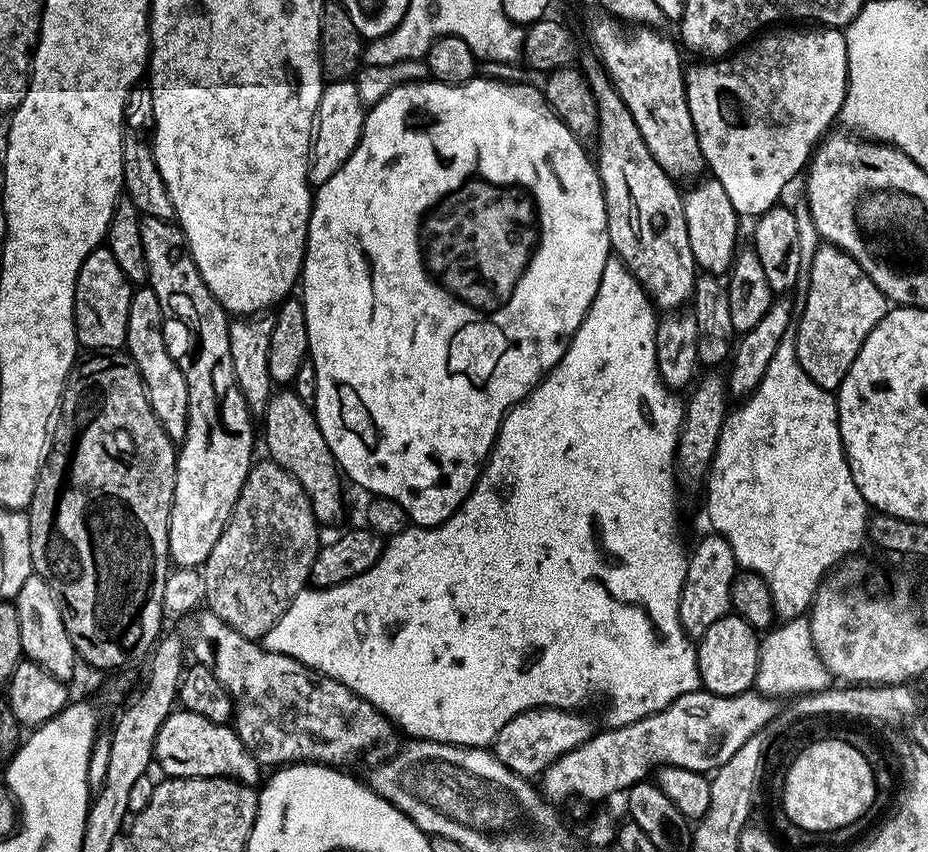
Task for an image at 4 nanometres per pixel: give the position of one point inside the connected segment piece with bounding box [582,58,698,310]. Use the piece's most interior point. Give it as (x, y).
(645, 214)

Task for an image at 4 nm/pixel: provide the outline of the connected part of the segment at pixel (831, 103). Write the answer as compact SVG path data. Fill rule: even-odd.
M784 26L757 35L727 58L696 62L700 64L684 73L686 98L707 160L707 171L722 182L722 190L730 194L740 218L761 216L781 203L784 187L805 171L814 149L831 129L828 127L832 120L834 124L839 117L848 92L848 55L843 31L827 26L804 26L801 32L796 28L799 27Z

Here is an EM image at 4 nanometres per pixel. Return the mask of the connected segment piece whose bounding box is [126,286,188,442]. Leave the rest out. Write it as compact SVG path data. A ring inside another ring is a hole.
M147 286L137 287L130 302L126 351L140 371L144 387L148 390L148 401L158 422L162 422L162 430L166 430L172 441L179 442L184 439L188 425L188 387L183 367L179 363L176 365L175 358L168 353L168 344L164 341L164 320L166 321L166 313L154 290Z

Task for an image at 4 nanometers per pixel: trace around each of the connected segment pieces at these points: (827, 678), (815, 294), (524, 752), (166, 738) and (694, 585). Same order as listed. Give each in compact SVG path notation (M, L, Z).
M807 619L785 620L763 633L758 659L754 664L755 691L773 698L786 694L811 694L833 687L834 677L826 670L822 658L814 650Z
M821 243L819 247L812 265L806 268L806 310L802 310L794 328L796 357L815 384L835 393L854 358L858 358L862 342L890 310L890 302L850 254L832 244Z
M532 708L529 712L520 712L497 734L494 755L514 774L525 778L539 777L559 756L592 739L592 720L582 713L563 708Z
M181 708L168 715L159 728L153 757L164 772L162 774L169 779L204 779L227 775L255 785L259 781L257 773L262 770L233 727L227 723L214 723L204 715Z
M715 534L707 535L697 542L696 549L691 549L688 557L686 578L684 579L682 594L680 595L680 625L684 634L693 638L704 636L706 630L710 630L710 626L714 626L714 622L718 622L718 618L729 615L732 607L730 586L734 582L738 571L738 565L734 558L734 550L730 550L730 542L726 542L726 538Z

